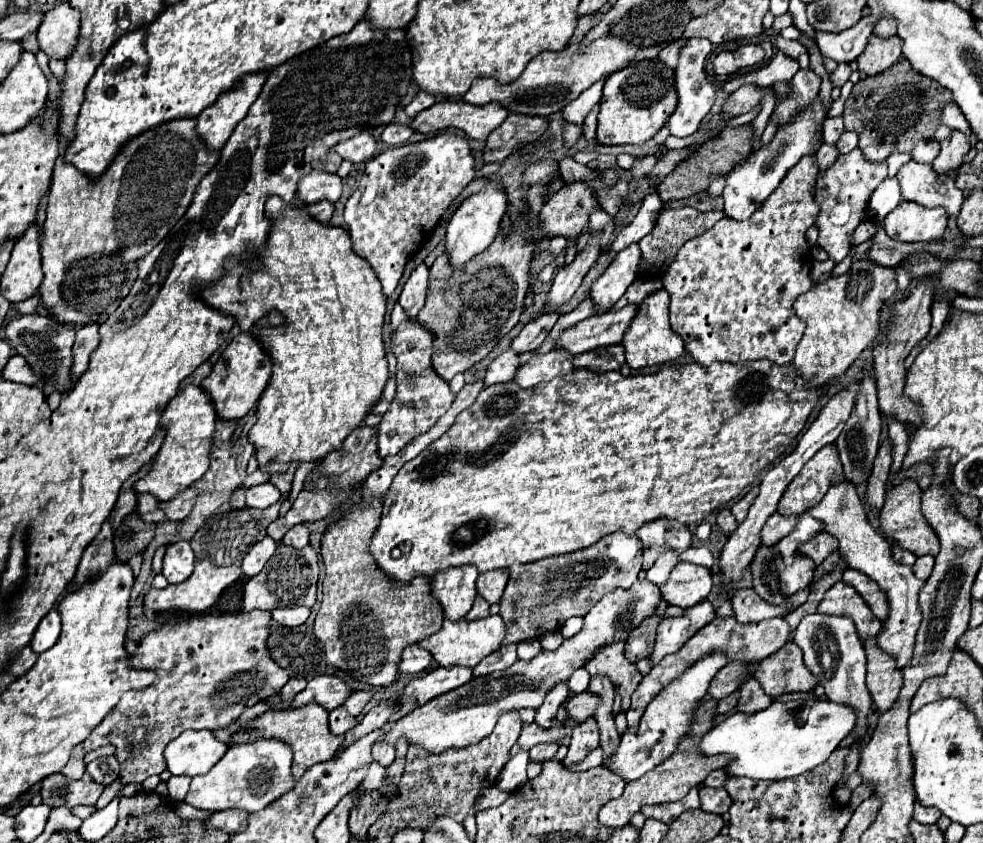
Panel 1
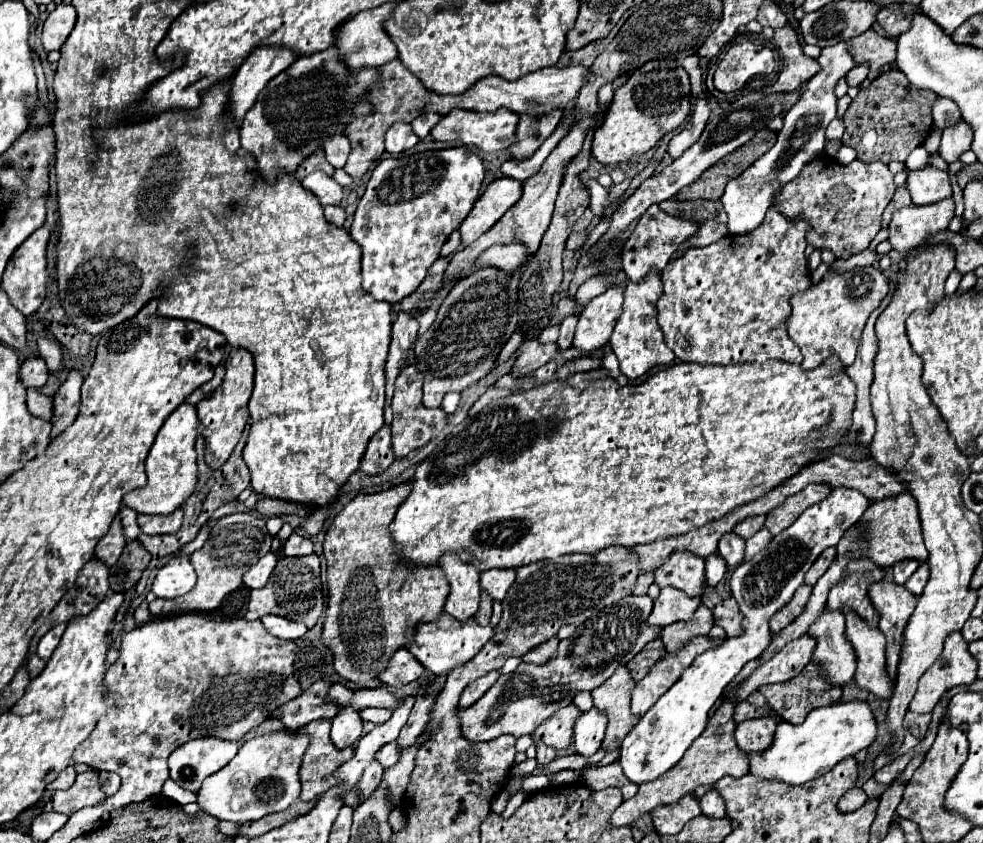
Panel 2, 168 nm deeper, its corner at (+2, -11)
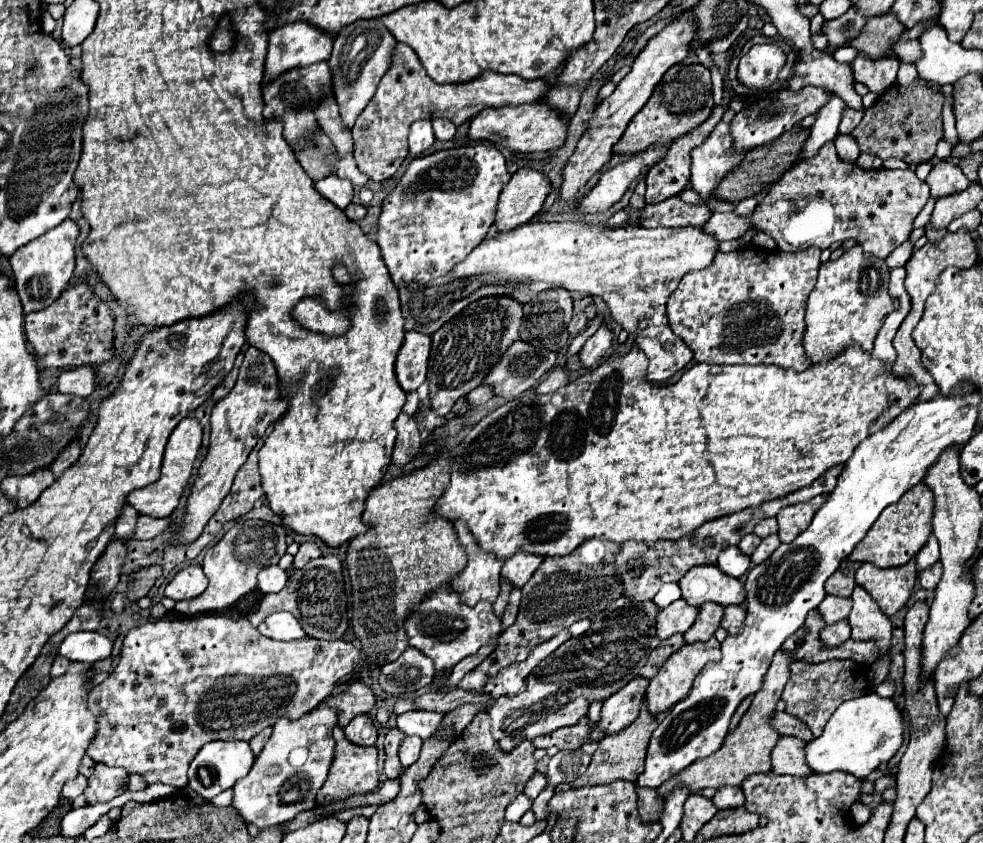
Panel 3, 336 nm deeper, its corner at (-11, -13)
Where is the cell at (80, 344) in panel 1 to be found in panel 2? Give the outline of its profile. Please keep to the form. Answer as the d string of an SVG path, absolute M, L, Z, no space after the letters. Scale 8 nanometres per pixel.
M71 370L67 380L61 384L57 394L53 396L53 430L51 438L57 438L65 428L69 428L79 412L79 390L83 384L83 376L79 370Z

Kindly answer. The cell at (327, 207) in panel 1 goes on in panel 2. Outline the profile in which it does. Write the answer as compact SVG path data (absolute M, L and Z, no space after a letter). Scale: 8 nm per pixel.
M327 206L325 208L325 218L335 224L335 226L343 226L345 222L345 210L341 206Z

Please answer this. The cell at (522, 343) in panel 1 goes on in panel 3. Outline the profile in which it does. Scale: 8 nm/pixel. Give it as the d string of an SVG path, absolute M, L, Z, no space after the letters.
M576 314L576 316L572 318L572 322L568 324L568 332L570 332L570 336L574 338L578 332L582 332L584 326L586 326L586 322L588 322L586 314Z

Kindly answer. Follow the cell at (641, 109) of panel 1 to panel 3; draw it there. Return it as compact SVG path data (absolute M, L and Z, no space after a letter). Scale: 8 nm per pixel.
M674 64L656 84L650 100L644 108L630 120L626 132L612 148L614 154L640 154L644 148L652 144L660 144L660 140L676 140L688 134L692 128L700 126L712 112L712 82L710 70L702 64Z

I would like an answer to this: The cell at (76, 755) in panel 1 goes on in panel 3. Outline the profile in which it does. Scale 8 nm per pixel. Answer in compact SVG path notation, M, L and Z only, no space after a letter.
M78 775L73 780L68 780L64 784L64 788L61 791L61 797L68 798L69 800L74 800L84 792L84 788L88 785L88 780L83 775Z

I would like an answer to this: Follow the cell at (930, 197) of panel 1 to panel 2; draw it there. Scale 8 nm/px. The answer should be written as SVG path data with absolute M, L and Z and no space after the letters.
M927 166L923 170L909 172L907 184L909 184L913 204L917 204L917 206L933 204L933 202L939 202L953 194L947 170L939 170L935 166Z

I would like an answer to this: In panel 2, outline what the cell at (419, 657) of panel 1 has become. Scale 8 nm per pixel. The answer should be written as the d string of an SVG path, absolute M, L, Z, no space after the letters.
M399 648L391 656L383 674L379 674L379 680L383 680L383 684L387 684L387 686L399 688L399 686L405 686L405 684L417 680L423 674L423 670L425 668L421 666L421 662L417 662L417 658L411 656L407 648Z

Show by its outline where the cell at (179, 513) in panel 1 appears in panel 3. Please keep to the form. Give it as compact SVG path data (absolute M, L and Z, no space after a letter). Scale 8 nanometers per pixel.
M140 516L136 524L136 540L150 540L164 530L168 530L172 524L172 518L152 518L152 516Z

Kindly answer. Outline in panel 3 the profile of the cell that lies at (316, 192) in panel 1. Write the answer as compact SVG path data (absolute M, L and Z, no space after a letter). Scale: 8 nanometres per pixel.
M334 174L318 180L314 186L316 186L316 190L318 190L324 198L328 198L328 200L330 200L332 204L336 204L340 210L344 210L344 208L352 202L352 196L354 196L352 184L350 184L348 180L342 180L342 178L334 176Z

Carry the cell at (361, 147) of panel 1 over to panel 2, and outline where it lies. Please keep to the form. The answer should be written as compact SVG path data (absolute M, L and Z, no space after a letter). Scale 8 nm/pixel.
M343 134L331 136L331 138L323 144L323 150L325 150L325 156L327 156L327 160L329 160L329 164L331 164L333 168L343 168L345 162L347 162L347 156L349 156L349 152L351 152L349 140L347 140L347 136L343 136Z

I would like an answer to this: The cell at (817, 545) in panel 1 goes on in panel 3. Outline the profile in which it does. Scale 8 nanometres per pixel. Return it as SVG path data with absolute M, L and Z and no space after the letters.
M844 560L844 564L840 564L840 568L826 580L826 592L832 596L850 596L854 590L854 572L860 566L860 562L850 562Z

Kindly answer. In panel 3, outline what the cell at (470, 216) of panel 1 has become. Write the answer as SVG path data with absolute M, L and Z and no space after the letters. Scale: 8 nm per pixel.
M520 168L516 174L512 174L510 182L504 186L500 194L494 226L500 230L526 224L540 212L548 192L548 176L532 168Z

